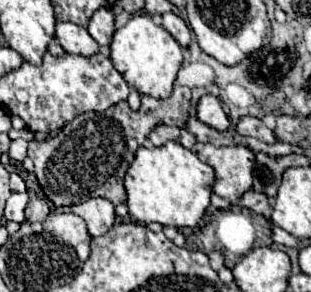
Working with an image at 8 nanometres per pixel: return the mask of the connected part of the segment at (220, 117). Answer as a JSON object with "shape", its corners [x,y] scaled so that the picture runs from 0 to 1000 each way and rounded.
{"shape":[[[675,322],[650,329],[637,363],[630,363],[630,377],[637,377],[637,411],[643,418],[656,418],[656,425],[669,425],[669,432],[682,432],[688,445],[707,445],[707,452],[733,445],[740,404],[714,377],[714,349],[701,336],[688,336]]]}

